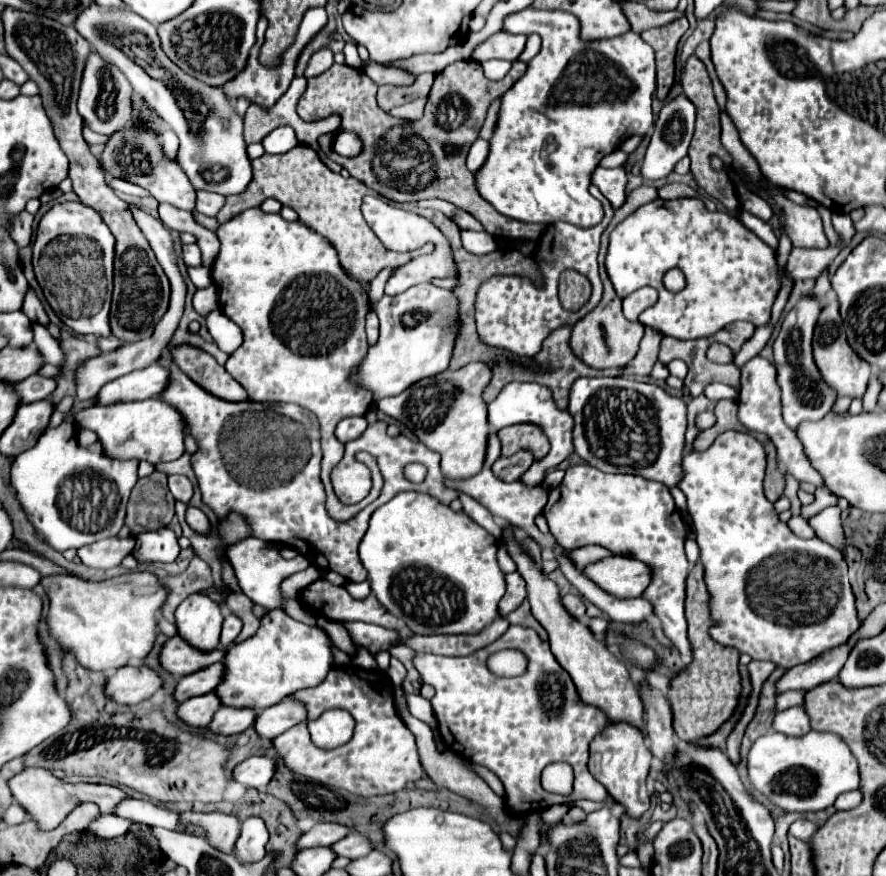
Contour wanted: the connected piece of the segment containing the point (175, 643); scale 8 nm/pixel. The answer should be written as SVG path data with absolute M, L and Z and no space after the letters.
M175 635L163 643L159 651L159 665L171 675L187 675L195 669L203 669L211 663L221 661L223 653L223 649L215 649L209 653L197 651L191 645L187 645L179 635Z

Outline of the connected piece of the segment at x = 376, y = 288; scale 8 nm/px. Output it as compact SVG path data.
M387 267L387 269L383 269L383 271L369 283L369 303L371 303L371 305L375 305L375 303L383 297L383 287L385 287L385 283L387 283L387 279L389 279L391 273L393 273L393 269Z

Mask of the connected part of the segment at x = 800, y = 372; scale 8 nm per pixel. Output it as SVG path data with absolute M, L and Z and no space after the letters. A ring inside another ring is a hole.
M811 293L803 295L795 307L783 317L781 331L773 343L775 351L775 367L777 367L777 381L781 387L781 399L783 399L783 419L785 423L795 431L803 421L819 421L823 419L835 401L835 391L823 385L823 379L819 377L819 371L813 363L811 353L811 339L813 329L819 319L819 313L823 311L823 305L819 299L815 299Z

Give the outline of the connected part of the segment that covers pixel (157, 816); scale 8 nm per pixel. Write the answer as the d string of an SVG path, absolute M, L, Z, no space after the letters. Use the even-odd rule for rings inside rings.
M121 799L115 809L113 815L129 819L131 823L143 823L143 825L151 825L151 827L165 827L171 831L177 831L179 827L179 813L157 807L145 799Z

